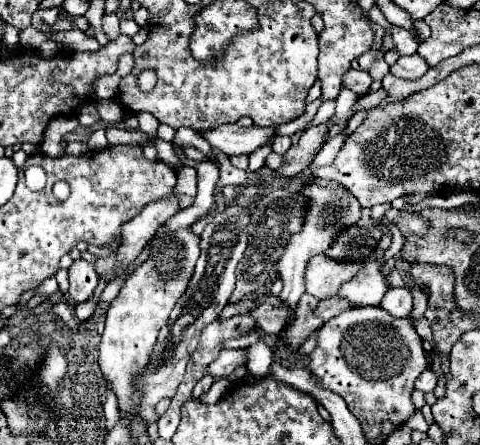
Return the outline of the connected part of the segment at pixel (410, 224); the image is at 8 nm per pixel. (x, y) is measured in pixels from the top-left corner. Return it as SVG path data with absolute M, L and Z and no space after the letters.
M391 208L385 218L391 222L391 226L395 226L403 236L405 232L413 232L419 236L425 236L425 228L429 226L429 220L421 220L419 212L401 212Z

